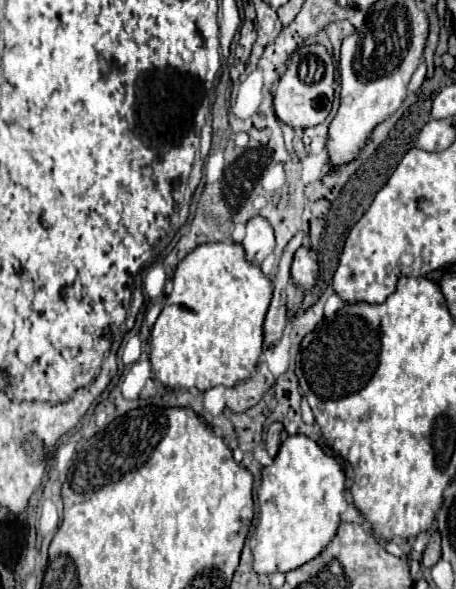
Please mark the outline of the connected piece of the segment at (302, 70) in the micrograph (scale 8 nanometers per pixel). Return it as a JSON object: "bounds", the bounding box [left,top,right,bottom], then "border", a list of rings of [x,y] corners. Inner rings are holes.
{"bounds":[274,44,334,128],"border":[[[308,44],[298,48],[288,64],[286,74],[280,78],[278,88],[274,92],[274,112],[276,116],[288,124],[298,128],[308,128],[324,122],[330,114],[334,100],[334,64],[330,54],[320,44]]]}

